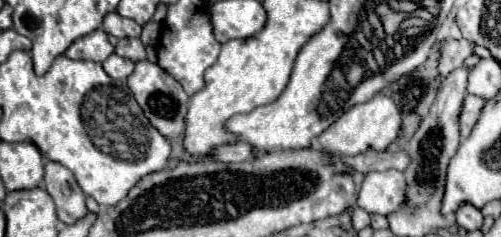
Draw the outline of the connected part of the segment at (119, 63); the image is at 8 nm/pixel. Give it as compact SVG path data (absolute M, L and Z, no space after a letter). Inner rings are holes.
M118 54L108 56L108 58L102 62L102 66L104 66L106 74L108 74L110 78L114 78L114 80L126 80L126 78L132 74L132 70L134 70L134 62L132 62L132 60L126 60L126 58L118 56Z

